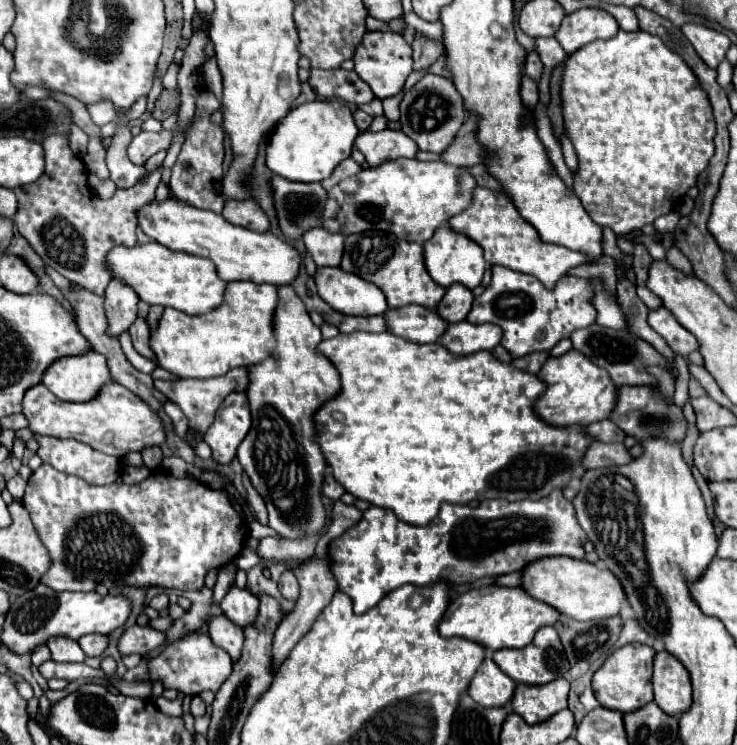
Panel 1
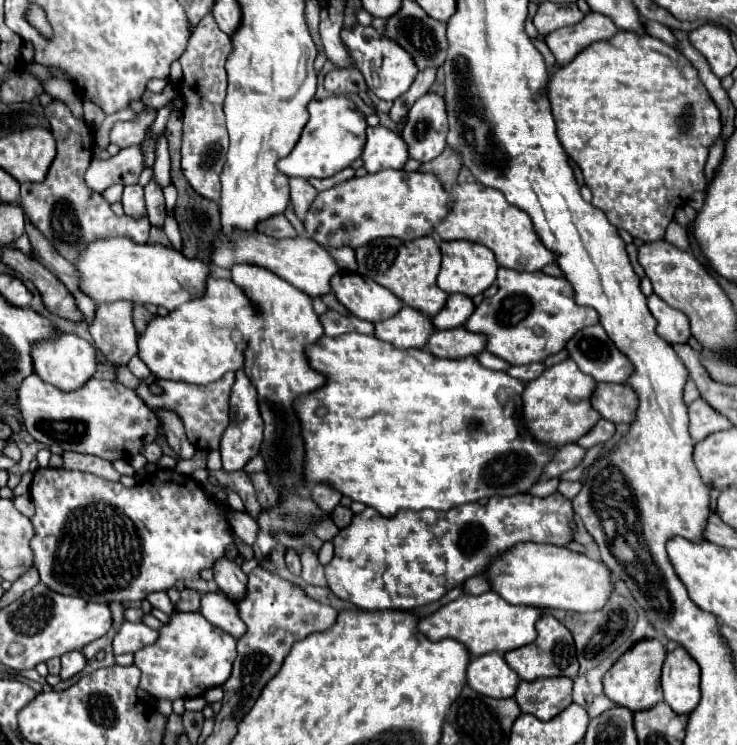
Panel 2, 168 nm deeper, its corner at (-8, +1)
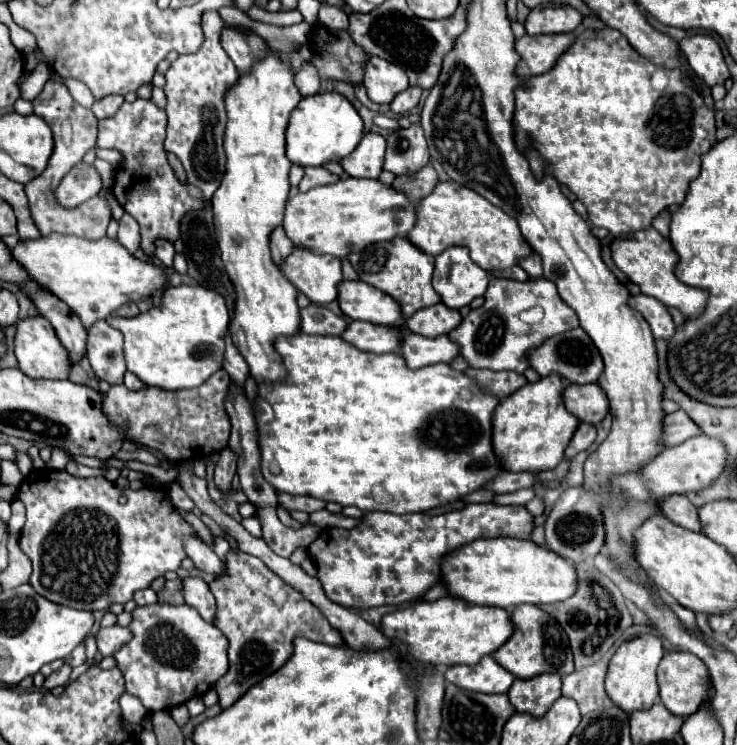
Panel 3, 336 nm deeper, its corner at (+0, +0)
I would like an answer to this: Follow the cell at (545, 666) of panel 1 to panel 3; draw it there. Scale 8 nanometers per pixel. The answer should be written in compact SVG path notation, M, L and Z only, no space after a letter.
M518 605L510 611L510 619L514 623L512 637L494 653L494 659L508 669L518 679L530 679L540 673L556 673L556 675L568 675L574 671L572 661L572 649L566 631L562 625L542 611L536 605Z

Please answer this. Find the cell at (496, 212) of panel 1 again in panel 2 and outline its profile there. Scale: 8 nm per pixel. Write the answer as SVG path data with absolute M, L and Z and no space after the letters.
M480 182L456 184L452 186L452 194L454 194L452 212L446 216L446 220L442 220L434 228L434 232L442 240L470 240L470 242L484 244L494 252L496 262L500 266L518 272L536 272L556 262L558 256L540 242L530 216L520 208L508 204L502 192L498 192L496 188L488 188Z

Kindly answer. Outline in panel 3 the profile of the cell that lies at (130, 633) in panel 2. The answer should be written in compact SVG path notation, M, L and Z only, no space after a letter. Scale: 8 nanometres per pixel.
M112 625L106 629L100 629L96 633L96 645L98 651L106 657L106 655L114 655L122 645L126 645L132 639L132 633L128 627L120 627L120 625Z

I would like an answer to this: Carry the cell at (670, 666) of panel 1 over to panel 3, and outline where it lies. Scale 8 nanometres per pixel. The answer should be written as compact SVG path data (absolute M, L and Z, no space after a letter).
M666 653L658 667L658 685L660 685L660 701L672 715L688 717L696 713L702 705L708 703L712 679L708 667L692 653Z

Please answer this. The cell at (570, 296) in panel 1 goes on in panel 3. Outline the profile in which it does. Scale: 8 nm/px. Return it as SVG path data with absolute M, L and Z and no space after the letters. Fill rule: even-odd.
M490 277L490 285L484 293L484 305L478 309L472 309L464 317L464 321L454 331L448 333L448 337L460 347L460 357L464 357L468 361L468 367L472 369L524 373L524 369L528 367L528 361L526 361L528 349L542 345L542 341L546 341L548 337L554 337L556 333L564 333L576 327L578 327L576 313L568 305L564 305L552 281L540 277L534 281L520 283L520 281ZM530 307L542 307L544 317L540 323L528 325L520 321L518 315Z

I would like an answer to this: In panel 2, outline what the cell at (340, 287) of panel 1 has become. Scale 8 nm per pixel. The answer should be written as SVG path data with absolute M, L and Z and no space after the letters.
M336 272L330 284L340 304L344 304L354 316L374 324L394 316L402 308L402 302L388 288L362 278L356 272Z

